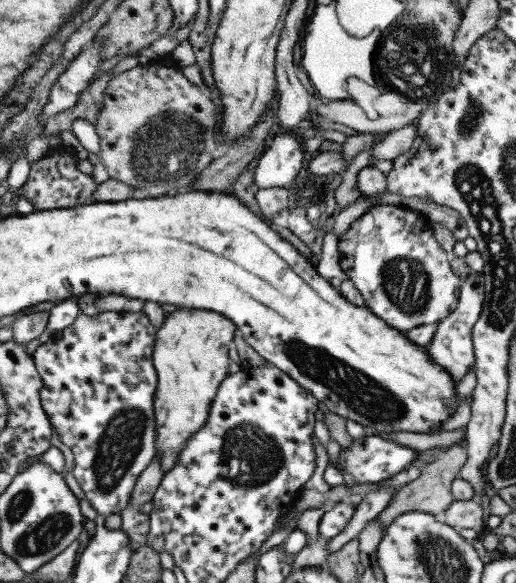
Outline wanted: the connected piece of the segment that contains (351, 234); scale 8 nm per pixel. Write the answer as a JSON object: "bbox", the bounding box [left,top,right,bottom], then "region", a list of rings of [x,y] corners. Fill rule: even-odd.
{"bbox":[339,202,464,332],"region":[[[381,202],[364,214],[339,243],[340,263],[353,283],[362,291],[370,308],[378,317],[403,332],[423,325],[440,323],[459,308],[464,279],[454,269],[454,260],[440,245],[430,217],[409,208]]]}

